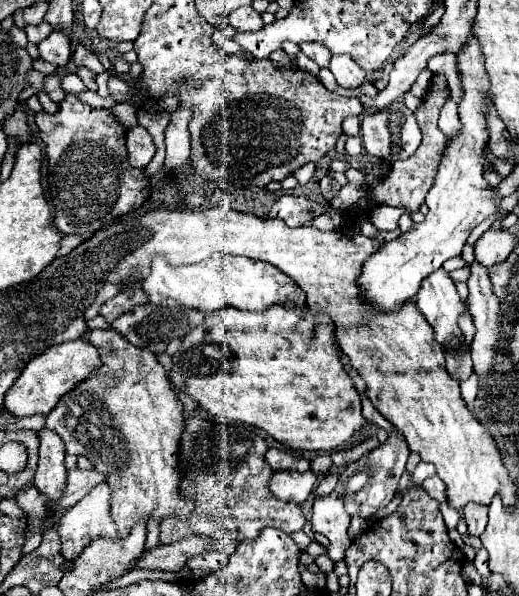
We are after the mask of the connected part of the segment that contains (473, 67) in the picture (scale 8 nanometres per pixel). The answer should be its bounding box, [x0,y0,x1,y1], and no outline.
[357,36,501,312]

